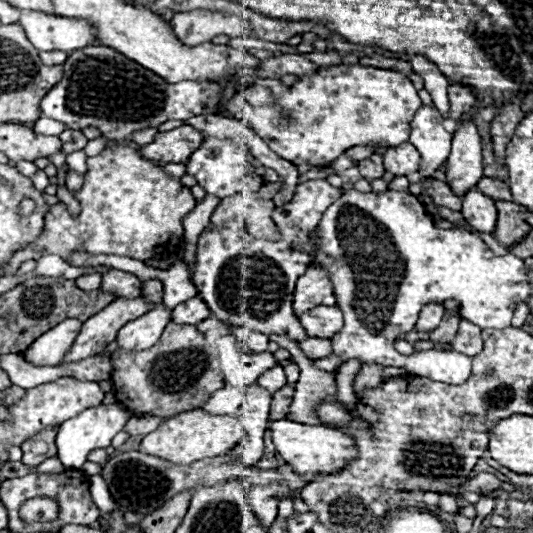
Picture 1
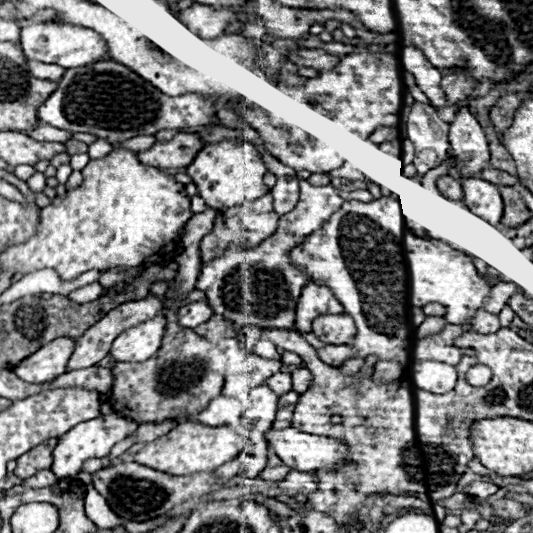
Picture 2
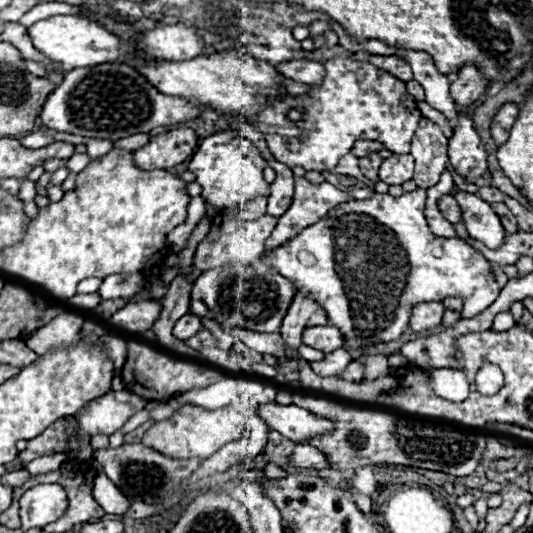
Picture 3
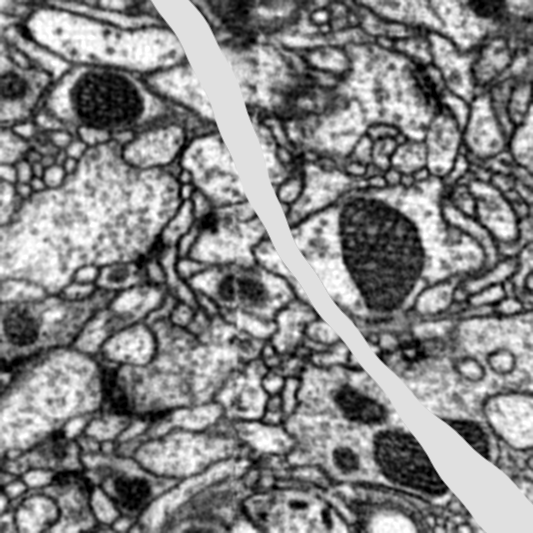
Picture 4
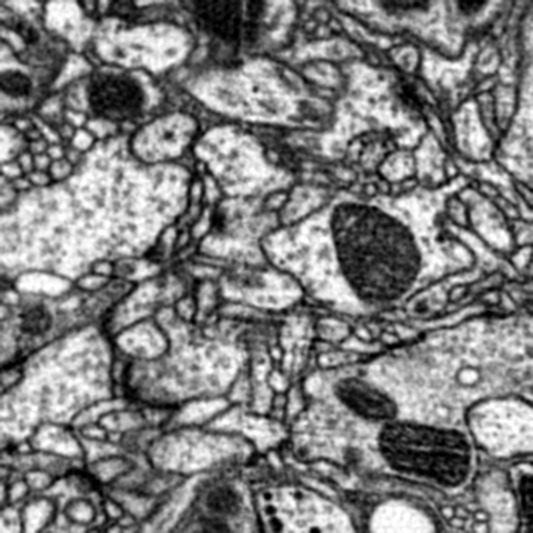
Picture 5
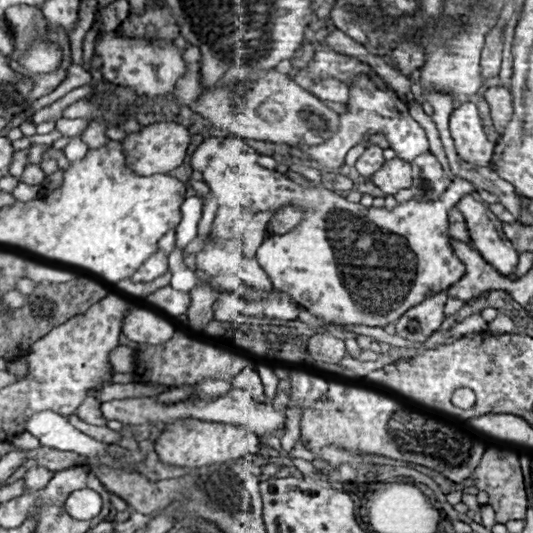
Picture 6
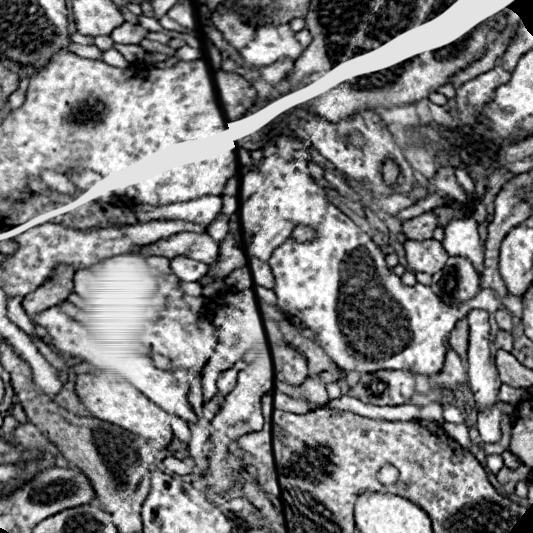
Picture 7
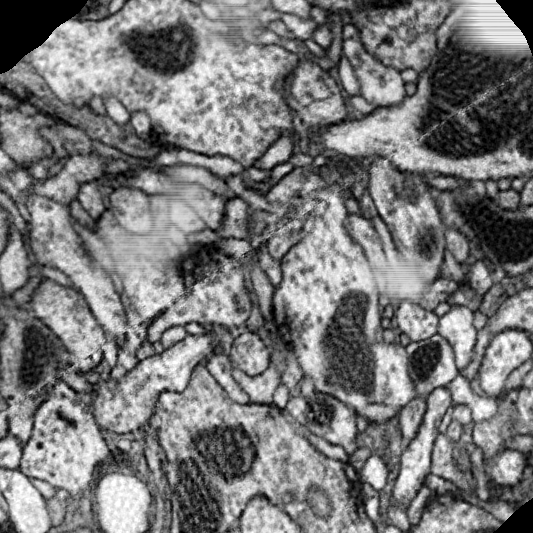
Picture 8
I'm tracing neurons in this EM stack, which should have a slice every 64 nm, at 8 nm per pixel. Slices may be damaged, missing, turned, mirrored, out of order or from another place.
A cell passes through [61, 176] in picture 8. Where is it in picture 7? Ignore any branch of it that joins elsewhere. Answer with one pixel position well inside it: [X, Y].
[58, 288]

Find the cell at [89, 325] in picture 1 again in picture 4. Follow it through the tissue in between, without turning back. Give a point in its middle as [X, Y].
[132, 306]

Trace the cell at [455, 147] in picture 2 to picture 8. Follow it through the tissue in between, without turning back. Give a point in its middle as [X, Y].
[511, 348]

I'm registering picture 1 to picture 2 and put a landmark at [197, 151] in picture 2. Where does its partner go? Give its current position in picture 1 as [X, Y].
[197, 142]

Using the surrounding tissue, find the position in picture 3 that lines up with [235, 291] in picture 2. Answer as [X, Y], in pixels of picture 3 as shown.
[228, 300]

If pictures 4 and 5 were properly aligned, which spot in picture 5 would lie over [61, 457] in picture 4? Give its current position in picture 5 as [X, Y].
[66, 453]

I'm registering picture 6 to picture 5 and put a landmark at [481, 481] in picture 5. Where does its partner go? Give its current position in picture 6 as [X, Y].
[488, 462]

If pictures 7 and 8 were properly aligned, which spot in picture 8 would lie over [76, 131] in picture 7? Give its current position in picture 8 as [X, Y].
[148, 62]

